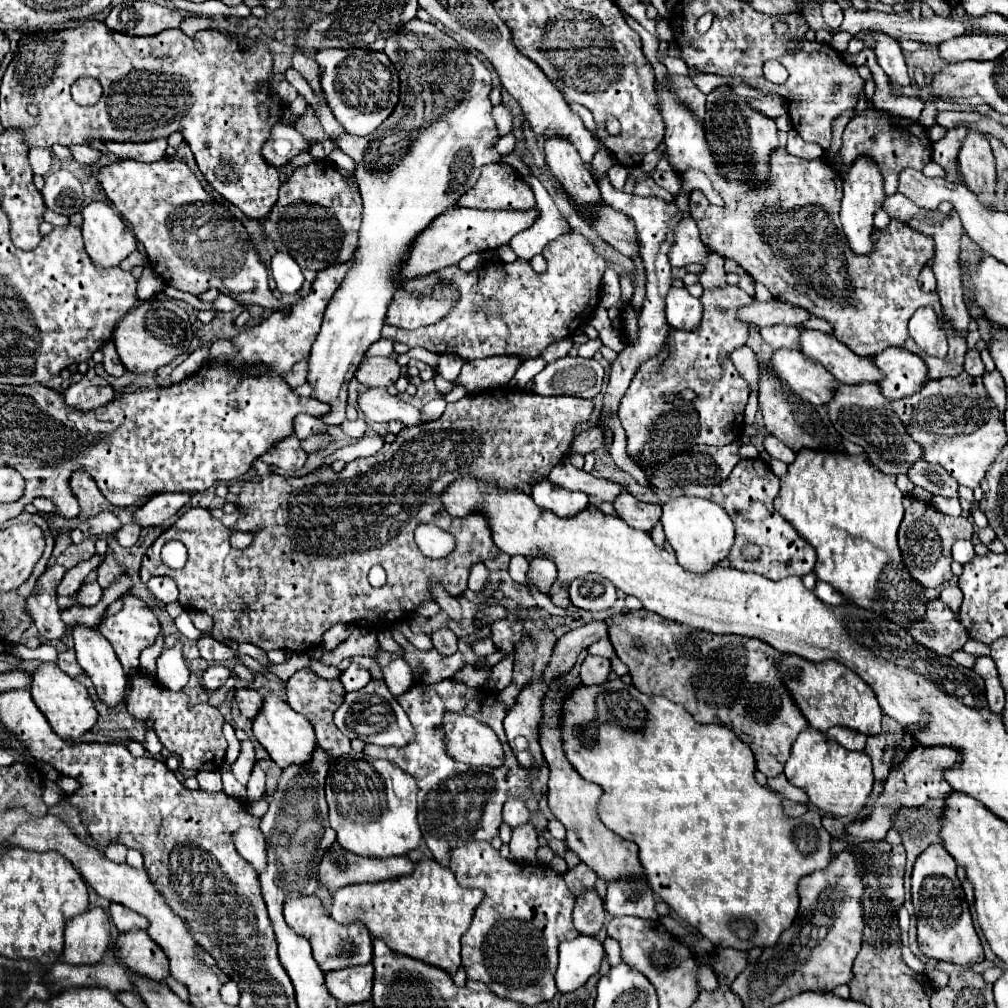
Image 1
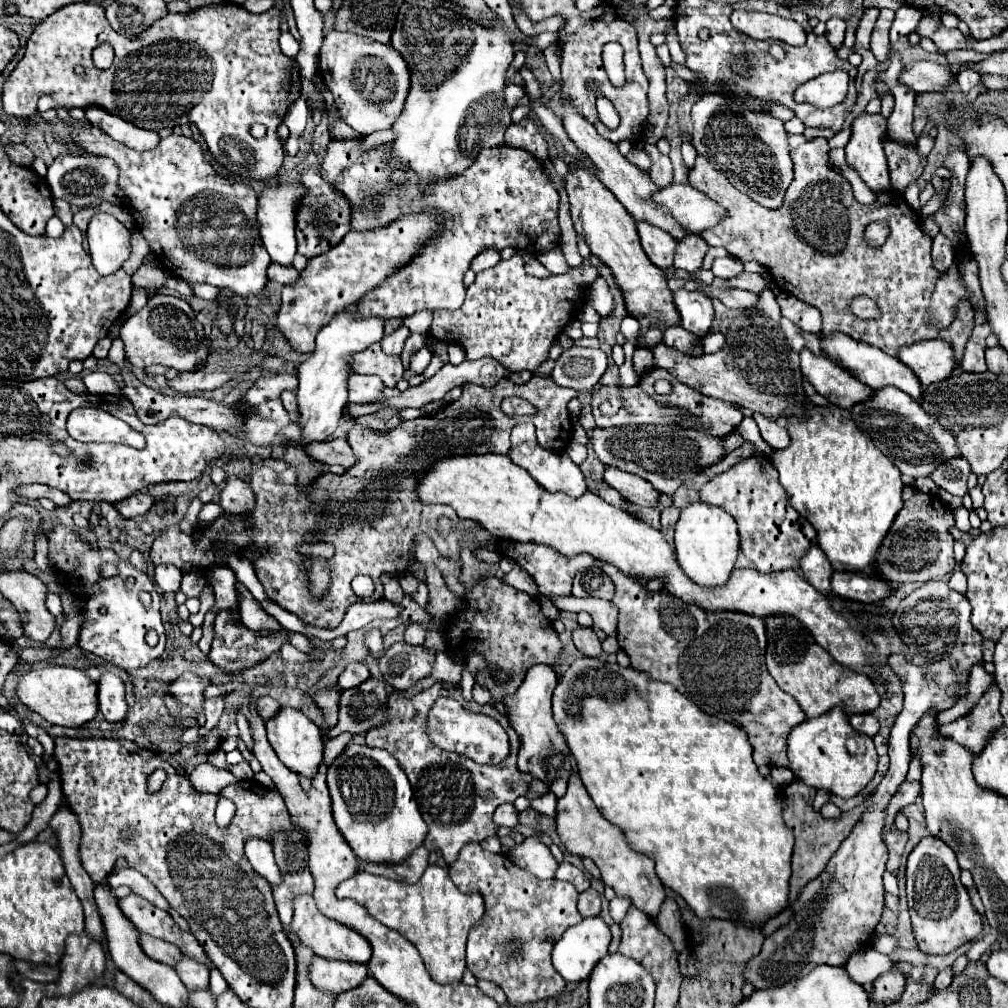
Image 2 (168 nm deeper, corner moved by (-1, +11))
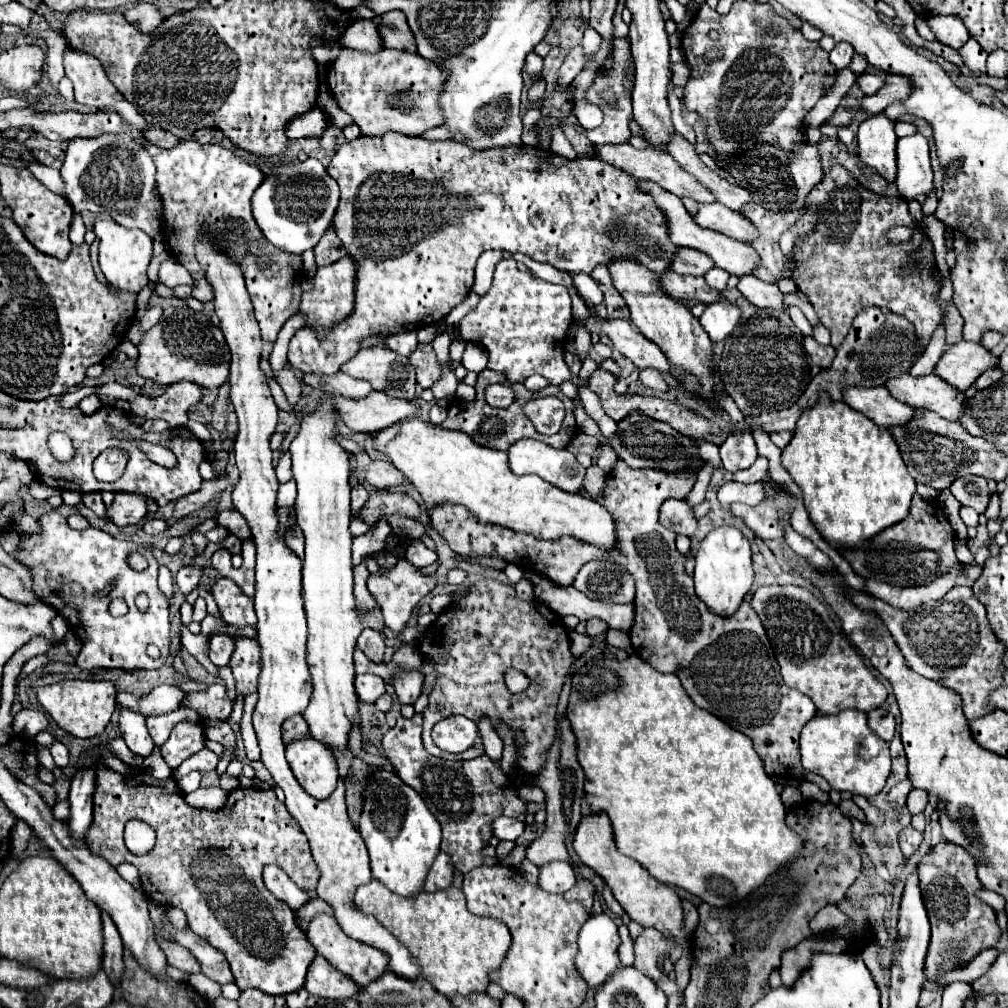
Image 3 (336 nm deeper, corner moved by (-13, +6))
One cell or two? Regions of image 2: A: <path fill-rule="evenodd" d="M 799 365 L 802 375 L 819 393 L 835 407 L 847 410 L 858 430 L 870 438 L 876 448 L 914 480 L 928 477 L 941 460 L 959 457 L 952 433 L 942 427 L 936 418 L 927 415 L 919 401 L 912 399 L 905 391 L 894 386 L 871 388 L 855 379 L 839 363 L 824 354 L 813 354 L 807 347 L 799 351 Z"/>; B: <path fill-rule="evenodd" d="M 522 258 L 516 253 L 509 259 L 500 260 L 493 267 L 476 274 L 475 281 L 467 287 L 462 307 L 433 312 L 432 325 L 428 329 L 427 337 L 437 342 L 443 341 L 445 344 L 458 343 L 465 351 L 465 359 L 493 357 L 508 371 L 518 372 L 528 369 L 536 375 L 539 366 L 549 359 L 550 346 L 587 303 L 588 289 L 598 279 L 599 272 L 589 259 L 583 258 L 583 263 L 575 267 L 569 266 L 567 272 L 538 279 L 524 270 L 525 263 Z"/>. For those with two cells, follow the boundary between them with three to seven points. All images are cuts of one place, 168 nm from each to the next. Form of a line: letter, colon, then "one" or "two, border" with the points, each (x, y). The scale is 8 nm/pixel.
A: two, border (873, 388), (865, 399), (856, 402), (846, 409)
B: one

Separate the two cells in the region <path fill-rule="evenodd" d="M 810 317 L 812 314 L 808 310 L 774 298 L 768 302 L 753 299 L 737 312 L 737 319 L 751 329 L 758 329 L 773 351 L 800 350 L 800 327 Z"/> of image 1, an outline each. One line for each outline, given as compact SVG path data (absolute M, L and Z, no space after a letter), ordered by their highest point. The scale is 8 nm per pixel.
M774 298L768 302L753 299L737 312L737 319L755 330L774 325L801 327L810 317L808 310Z
M774 325L762 328L759 331L762 339L773 348L773 351L780 349L800 350L802 332L800 327Z

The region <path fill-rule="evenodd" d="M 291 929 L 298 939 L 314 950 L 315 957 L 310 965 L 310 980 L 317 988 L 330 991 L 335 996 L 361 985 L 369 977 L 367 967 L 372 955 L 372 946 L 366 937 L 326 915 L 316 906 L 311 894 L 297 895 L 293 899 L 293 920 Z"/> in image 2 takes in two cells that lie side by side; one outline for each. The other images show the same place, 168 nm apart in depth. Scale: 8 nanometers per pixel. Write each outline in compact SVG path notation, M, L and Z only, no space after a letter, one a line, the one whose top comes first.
M311 894L297 895L293 899L293 920L291 929L298 939L314 950L315 956L325 959L350 961L354 963L368 964L372 955L372 946L366 937L354 931L354 928L346 927L334 919L326 918L326 915L316 906Z
M324 957L313 958L310 965L310 980L317 988L330 991L335 996L361 985L369 970L365 963L354 963L325 959Z

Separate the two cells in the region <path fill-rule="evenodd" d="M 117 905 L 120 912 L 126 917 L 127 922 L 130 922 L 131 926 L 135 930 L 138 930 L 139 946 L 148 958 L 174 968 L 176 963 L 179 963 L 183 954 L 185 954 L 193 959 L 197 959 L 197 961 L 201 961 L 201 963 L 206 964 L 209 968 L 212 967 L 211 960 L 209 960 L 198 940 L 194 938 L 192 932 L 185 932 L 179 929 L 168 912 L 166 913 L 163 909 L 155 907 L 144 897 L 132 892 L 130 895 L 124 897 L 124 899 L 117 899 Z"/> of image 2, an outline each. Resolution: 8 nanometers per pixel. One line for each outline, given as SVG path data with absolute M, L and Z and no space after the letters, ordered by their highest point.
M132 892L124 899L117 899L117 905L127 922L130 922L139 933L146 933L151 937L174 943L183 954L201 961L209 968L212 967L211 960L192 932L179 929L168 912L155 907L144 897Z
M139 933L139 946L148 958L173 968L183 956L181 949L174 943L151 937L151 935L146 933Z

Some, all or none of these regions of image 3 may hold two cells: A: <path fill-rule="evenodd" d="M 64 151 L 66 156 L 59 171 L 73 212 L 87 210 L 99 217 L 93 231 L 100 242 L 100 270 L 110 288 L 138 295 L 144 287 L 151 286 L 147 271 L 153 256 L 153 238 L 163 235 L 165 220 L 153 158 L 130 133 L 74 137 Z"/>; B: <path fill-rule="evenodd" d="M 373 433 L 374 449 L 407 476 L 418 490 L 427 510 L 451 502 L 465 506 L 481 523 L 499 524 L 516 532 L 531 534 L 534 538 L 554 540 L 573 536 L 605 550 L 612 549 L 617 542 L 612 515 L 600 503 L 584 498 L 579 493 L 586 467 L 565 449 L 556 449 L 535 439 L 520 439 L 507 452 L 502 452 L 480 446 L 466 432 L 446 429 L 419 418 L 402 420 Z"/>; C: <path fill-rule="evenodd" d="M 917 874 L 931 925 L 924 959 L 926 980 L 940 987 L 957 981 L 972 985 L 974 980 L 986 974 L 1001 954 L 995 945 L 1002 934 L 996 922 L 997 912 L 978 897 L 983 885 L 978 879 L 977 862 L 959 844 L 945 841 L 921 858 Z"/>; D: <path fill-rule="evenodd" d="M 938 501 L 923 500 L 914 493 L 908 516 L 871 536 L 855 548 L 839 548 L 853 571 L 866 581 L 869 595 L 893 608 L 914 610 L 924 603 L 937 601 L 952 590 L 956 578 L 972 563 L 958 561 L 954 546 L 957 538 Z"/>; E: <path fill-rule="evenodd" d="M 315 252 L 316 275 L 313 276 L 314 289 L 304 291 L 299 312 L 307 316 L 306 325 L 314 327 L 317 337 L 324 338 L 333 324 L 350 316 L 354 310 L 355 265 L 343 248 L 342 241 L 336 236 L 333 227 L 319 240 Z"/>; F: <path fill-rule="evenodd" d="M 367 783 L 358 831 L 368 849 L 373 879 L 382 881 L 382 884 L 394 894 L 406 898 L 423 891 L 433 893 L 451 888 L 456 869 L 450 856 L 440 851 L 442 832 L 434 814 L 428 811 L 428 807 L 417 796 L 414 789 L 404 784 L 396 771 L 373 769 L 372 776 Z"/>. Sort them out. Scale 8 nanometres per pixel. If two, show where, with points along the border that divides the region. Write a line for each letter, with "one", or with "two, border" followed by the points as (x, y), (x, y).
A: two, border (99, 217), (105, 216), (126, 227), (141, 229), (152, 238)
B: two, border (507, 452), (506, 463), (515, 474), (534, 473), (555, 487), (578, 493)
C: two, border (994, 947), (984, 949), (967, 964), (951, 969), (942, 978), (943, 984)
D: two, border (958, 562), (936, 579), (922, 585), (898, 586), (880, 579), (868, 579), (866, 581)
E: two, border (346, 255), (328, 265), (317, 268)
F: two, border (439, 850), (429, 868), (423, 884), (423, 890)

